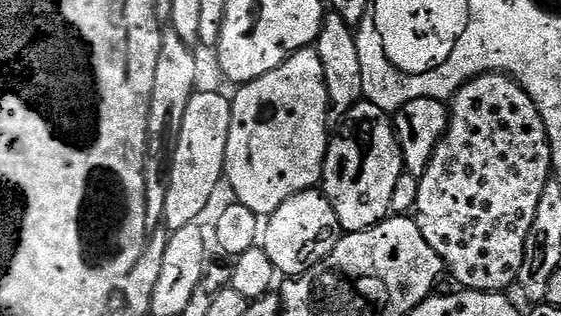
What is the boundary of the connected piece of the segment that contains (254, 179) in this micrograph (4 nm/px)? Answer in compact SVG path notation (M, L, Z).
M315 47L303 48L264 76L239 85L235 92L230 100L223 179L242 206L254 210L257 218L267 218L294 194L320 184L330 139L322 62Z

